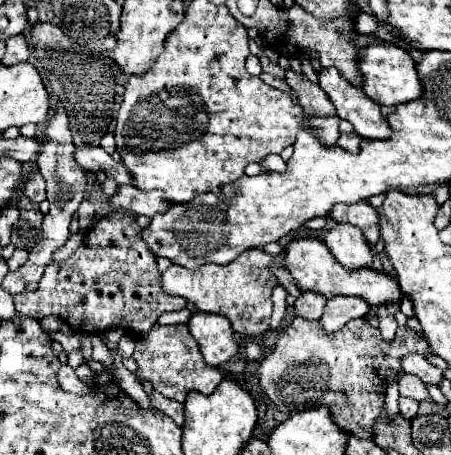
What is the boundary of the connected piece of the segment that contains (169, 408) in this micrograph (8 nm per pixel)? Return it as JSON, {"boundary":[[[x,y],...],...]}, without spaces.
{"boundary":[[[153,391],[151,393],[151,403],[155,409],[163,411],[165,415],[169,415],[179,427],[183,427],[183,405],[173,401],[173,399],[167,399],[167,397],[161,397],[161,393]]]}

